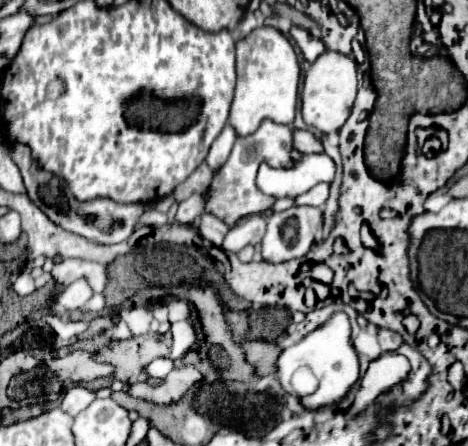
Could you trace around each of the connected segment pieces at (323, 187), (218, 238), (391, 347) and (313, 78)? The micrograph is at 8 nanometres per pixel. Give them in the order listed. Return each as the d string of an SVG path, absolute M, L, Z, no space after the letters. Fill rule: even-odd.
M318 183L318 185L312 187L310 191L306 191L304 195L298 195L298 197L294 199L294 205L322 207L326 199L328 199L328 185L326 185L326 183Z
M210 213L210 215L206 217L206 227L202 225L202 229L200 229L200 235L206 237L208 241L212 241L216 247L220 247L228 231L230 231L230 227L228 227L222 219L218 219L216 215ZM208 219L210 219L210 221L208 221Z
M380 329L378 341L380 341L382 351L396 351L396 349L404 343L404 339L402 339L398 333L390 331L390 329Z
M324 51L312 67L304 73L304 89L302 89L302 119L310 127L316 127L320 133L338 131L356 99L356 75L358 65L348 55L340 55L336 51Z

